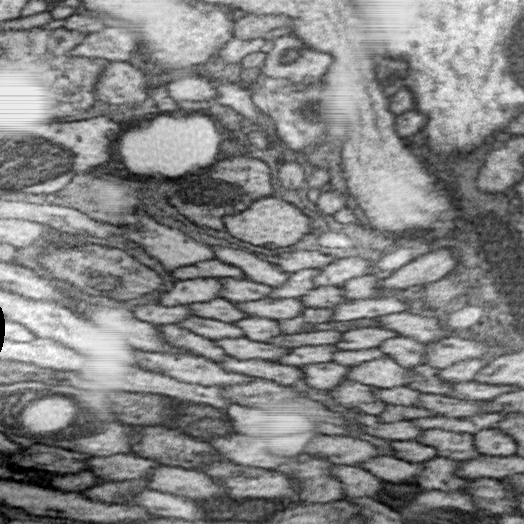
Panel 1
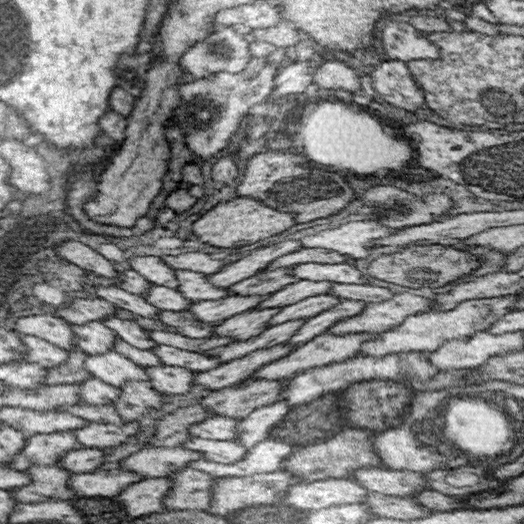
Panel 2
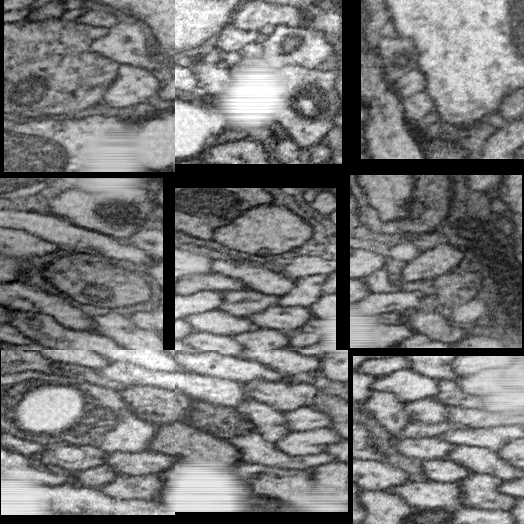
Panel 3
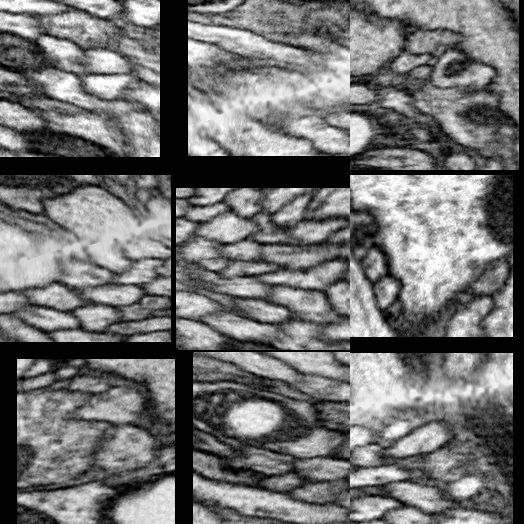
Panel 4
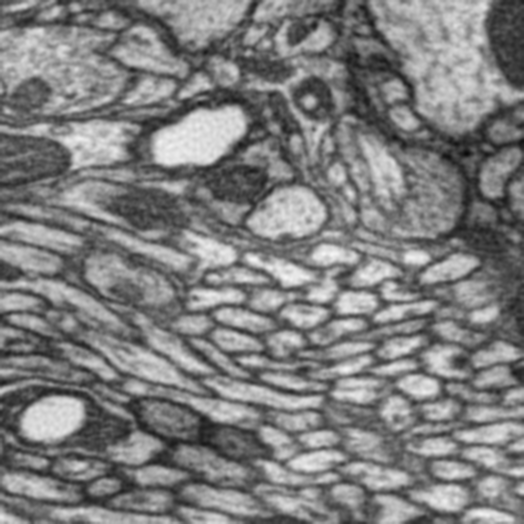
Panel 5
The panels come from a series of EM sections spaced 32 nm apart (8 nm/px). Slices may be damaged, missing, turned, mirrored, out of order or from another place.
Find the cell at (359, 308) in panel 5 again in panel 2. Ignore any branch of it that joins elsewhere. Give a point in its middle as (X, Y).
(168, 299)

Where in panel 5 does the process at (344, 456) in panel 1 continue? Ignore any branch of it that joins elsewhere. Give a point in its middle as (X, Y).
(380, 479)

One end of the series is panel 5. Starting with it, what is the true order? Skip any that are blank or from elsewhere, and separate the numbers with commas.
5, 3, 2, 4, 1

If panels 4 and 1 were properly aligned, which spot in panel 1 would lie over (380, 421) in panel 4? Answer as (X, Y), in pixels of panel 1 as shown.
(379, 251)

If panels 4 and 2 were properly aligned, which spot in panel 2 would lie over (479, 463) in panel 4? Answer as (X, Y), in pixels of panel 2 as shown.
(37, 274)

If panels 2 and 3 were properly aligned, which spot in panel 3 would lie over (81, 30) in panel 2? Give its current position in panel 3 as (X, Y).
(456, 13)

